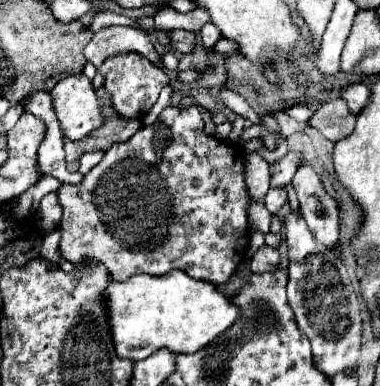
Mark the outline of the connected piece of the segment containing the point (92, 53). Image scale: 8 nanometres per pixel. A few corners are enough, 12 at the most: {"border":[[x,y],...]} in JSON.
{"border":[[132,27],[94,33],[84,55],[98,69],[104,59],[136,51],[160,69],[150,37]]}

